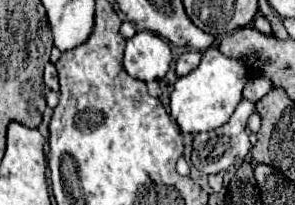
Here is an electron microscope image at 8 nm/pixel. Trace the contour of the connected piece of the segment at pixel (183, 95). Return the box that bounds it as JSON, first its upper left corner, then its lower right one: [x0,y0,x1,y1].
[171,47,249,133]

